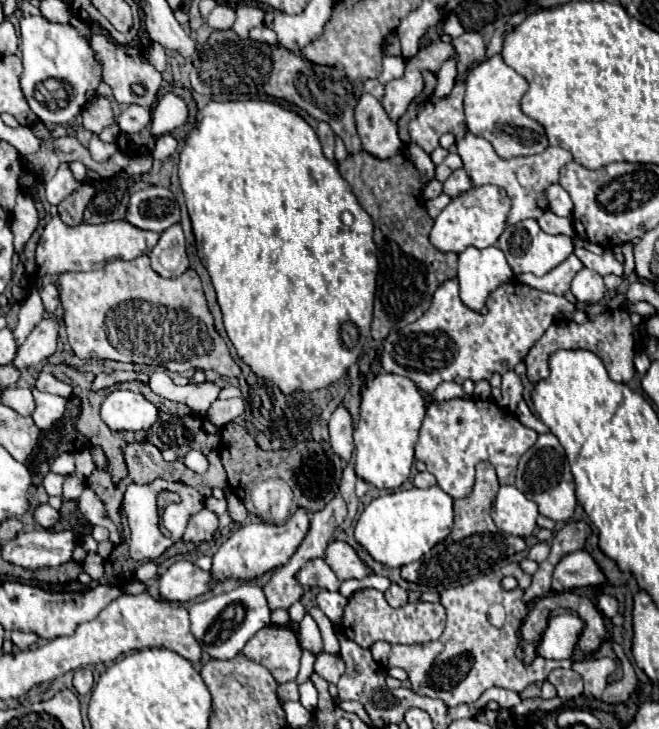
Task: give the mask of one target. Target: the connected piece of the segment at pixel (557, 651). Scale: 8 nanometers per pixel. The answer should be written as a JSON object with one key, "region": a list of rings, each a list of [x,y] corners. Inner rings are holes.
{"region":[[[574,614],[554,616],[546,632],[542,634],[542,640],[538,642],[538,654],[548,656],[552,660],[572,658],[582,626],[582,620],[578,620],[578,616]]]}

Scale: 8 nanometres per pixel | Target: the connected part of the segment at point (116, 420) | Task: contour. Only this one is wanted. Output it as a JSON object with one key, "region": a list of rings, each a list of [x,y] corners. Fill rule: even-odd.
{"region":[[[114,390],[102,402],[102,420],[110,430],[150,430],[158,420],[158,408],[142,394],[132,390]]]}

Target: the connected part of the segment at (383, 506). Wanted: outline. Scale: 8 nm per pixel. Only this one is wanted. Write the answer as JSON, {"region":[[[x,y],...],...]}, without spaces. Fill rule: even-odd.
{"region":[[[432,486],[426,490],[410,488],[390,492],[374,498],[358,518],[354,538],[356,542],[380,564],[390,568],[402,568],[420,560],[438,542],[442,542],[452,528],[452,498],[442,488]]]}

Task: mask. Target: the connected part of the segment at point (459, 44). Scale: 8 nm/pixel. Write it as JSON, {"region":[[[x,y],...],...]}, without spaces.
{"region":[[[466,32],[460,38],[452,40],[458,56],[458,74],[466,74],[466,68],[472,62],[484,58],[484,40],[478,32]]]}

